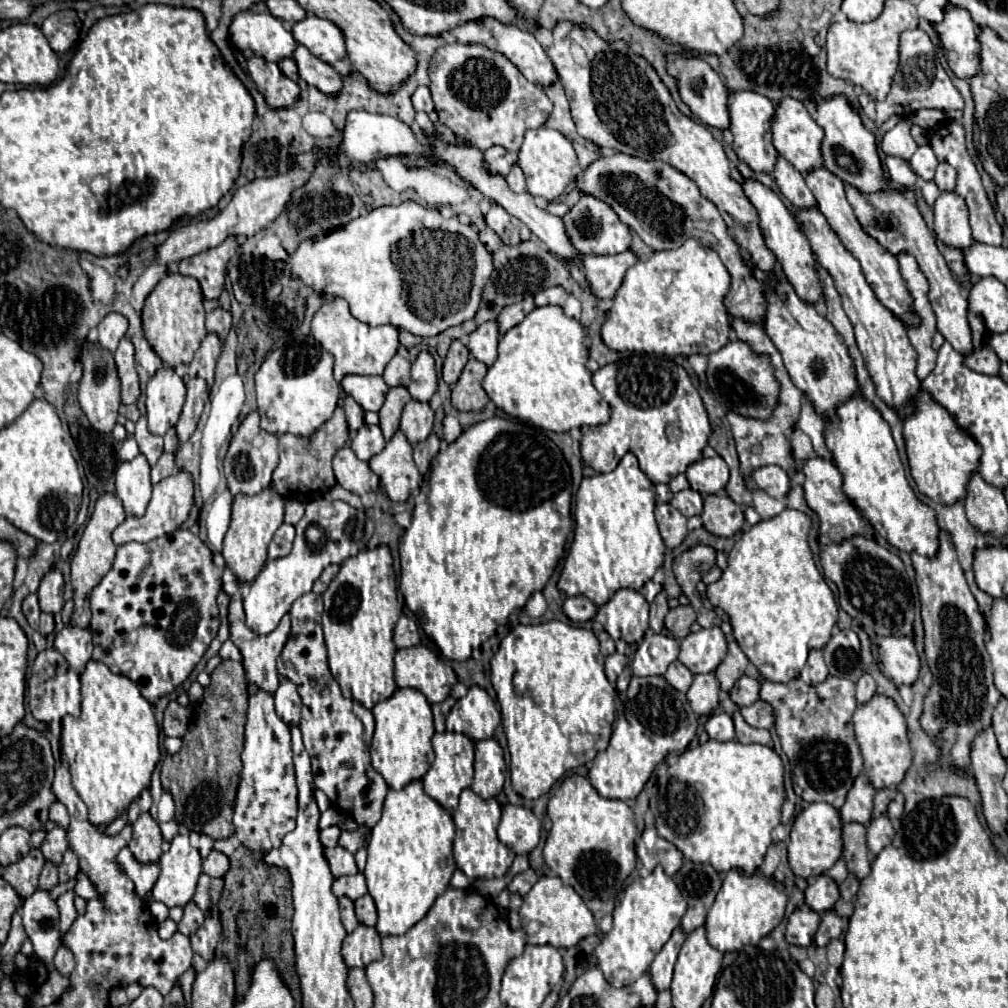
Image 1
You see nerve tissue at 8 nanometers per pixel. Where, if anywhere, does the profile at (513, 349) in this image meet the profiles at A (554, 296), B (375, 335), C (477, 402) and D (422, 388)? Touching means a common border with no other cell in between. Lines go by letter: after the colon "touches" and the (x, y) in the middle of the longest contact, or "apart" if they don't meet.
A: touches (548, 304)
B: apart
C: touches (482, 385)
D: apart

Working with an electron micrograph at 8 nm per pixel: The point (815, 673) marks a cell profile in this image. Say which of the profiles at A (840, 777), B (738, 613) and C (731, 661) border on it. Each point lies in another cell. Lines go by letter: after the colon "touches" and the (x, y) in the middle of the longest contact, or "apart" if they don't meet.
A: touches (812, 685)
B: touches (806, 660)
C: apart

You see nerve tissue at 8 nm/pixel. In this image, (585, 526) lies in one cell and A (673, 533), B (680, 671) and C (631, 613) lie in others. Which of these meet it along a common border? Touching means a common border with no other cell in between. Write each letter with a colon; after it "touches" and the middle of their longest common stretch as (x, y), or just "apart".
A: touches (658, 526)
B: apart
C: touches (616, 592)

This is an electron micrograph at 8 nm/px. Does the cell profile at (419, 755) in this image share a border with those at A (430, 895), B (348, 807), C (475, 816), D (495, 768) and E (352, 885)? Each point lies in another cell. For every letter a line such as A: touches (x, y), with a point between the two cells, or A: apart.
A: touches (405, 786)
B: touches (376, 770)
C: apart
D: apart
E: apart

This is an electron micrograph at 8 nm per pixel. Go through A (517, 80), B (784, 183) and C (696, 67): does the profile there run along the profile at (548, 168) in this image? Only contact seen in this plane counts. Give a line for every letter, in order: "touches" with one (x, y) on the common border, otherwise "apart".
A: touches (525, 132)
B: apart
C: apart

